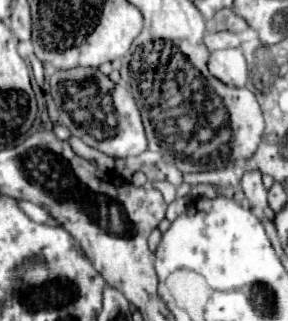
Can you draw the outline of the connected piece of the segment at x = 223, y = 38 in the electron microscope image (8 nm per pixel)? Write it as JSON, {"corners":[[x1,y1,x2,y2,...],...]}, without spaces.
{"corners":[[218,32,218,34,206,34,204,38,208,50,220,50,220,48,236,48,240,46,238,34,232,32]]}

